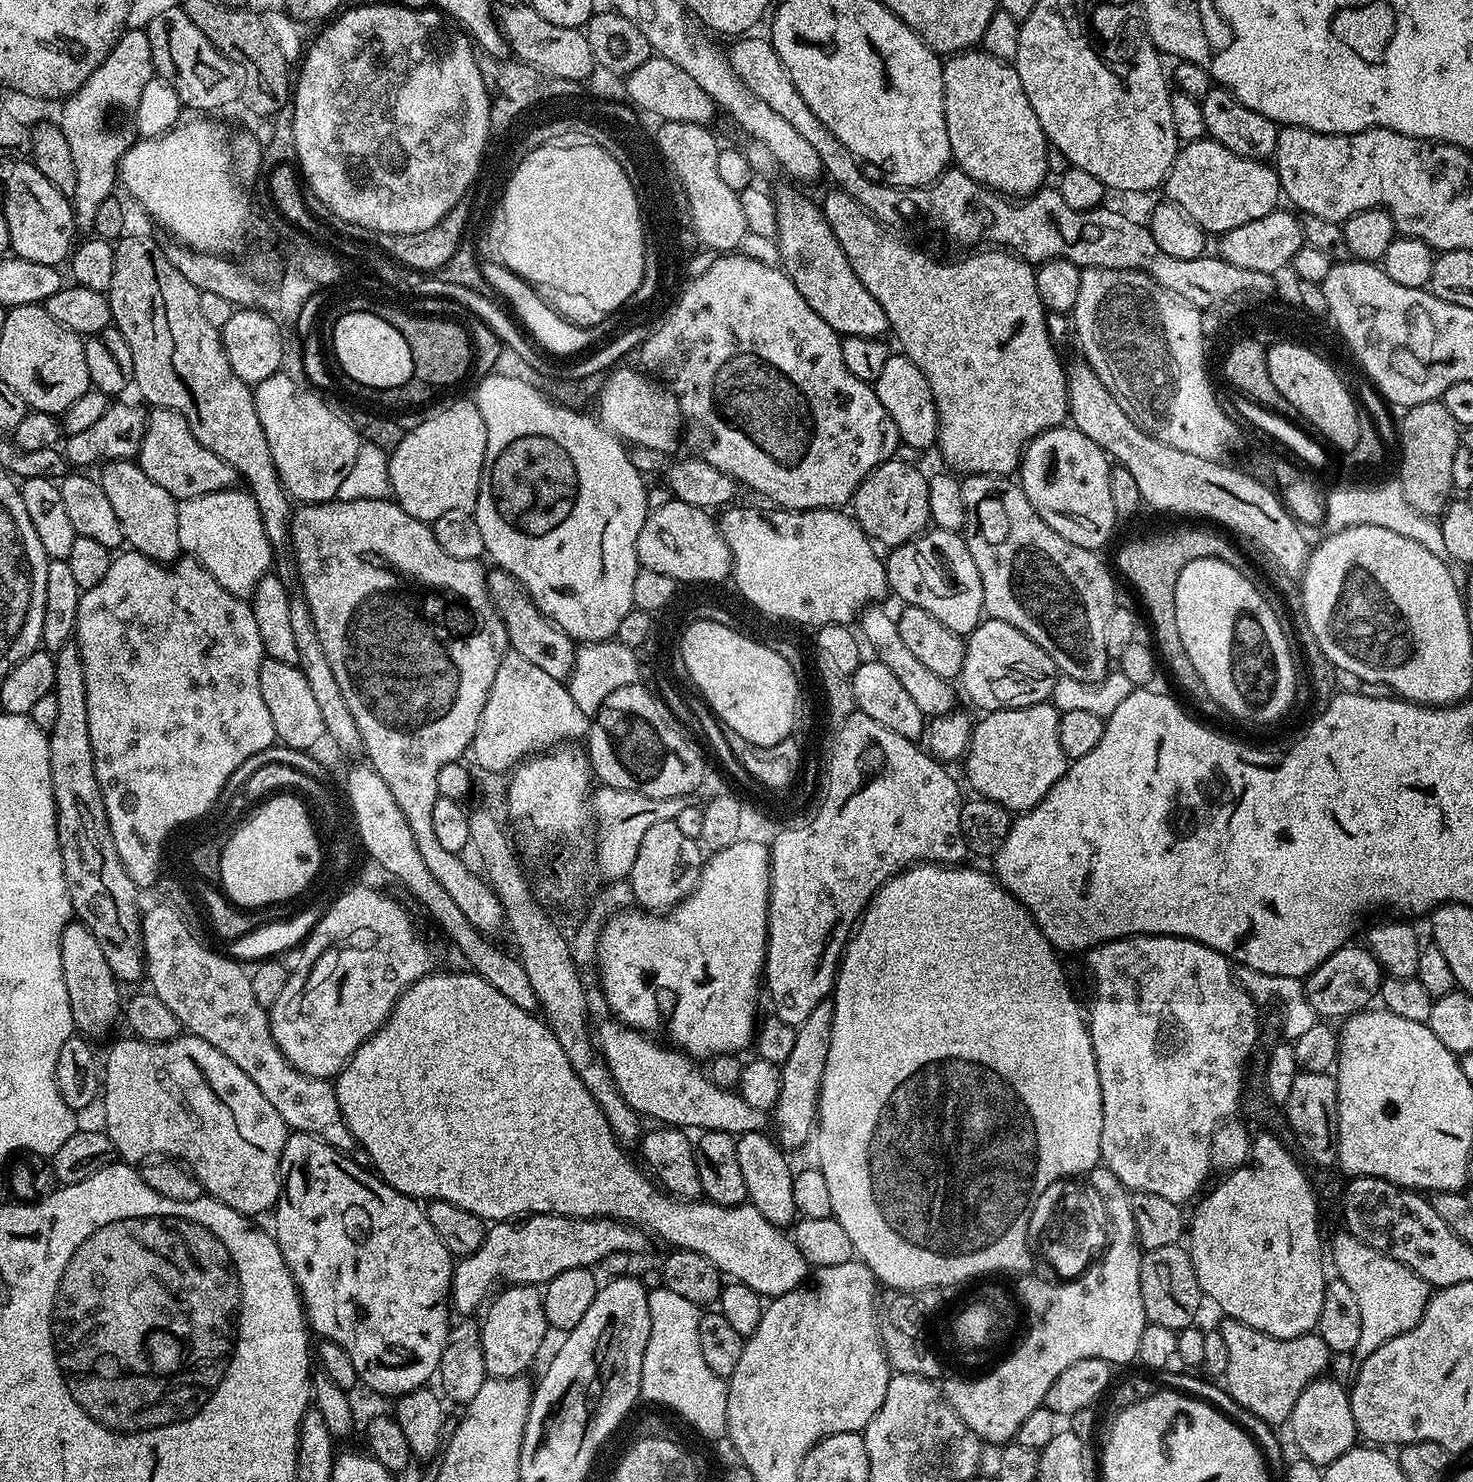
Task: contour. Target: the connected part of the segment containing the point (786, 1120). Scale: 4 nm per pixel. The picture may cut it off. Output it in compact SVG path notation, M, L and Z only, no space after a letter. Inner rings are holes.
M827 999L818 1002L810 1014L806 1014L806 1022L795 1025L796 1037L794 1038L794 1050L790 1050L790 1058L780 1068L780 1093L774 1109L774 1128L776 1124L775 1139L781 1148L791 1150L800 1148L808 1140L808 1135L813 1135L814 1125L818 1120L818 1105L820 1103L820 1083L824 1077L824 1063L830 1050L830 1034L832 1033L832 1023L834 1022L834 1006L832 1000Z

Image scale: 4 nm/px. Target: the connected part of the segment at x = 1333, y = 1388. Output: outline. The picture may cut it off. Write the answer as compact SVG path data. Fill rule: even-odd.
M1321 1378L1310 1382L1302 1394L1298 1394L1298 1402L1294 1402L1294 1410L1290 1427L1292 1440L1301 1457L1315 1464L1327 1466L1333 1464L1342 1454L1346 1454L1357 1443L1358 1433L1354 1414L1352 1413L1352 1397L1349 1389L1344 1388L1336 1380Z

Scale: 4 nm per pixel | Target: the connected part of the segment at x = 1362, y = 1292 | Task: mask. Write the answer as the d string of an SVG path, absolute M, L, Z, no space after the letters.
M1347 1230L1332 1240L1330 1248L1330 1264L1336 1267L1335 1275L1358 1298L1358 1306L1362 1313L1362 1334L1358 1337L1355 1350L1357 1357L1363 1358L1374 1354L1378 1346L1382 1346L1390 1338L1413 1328L1422 1318L1424 1307L1428 1304L1430 1286L1414 1270L1402 1266L1394 1258L1382 1255L1378 1250L1366 1246Z

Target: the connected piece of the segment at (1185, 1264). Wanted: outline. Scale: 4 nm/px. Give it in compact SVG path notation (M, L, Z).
M1171 1244L1145 1251L1140 1258L1140 1281L1142 1306L1146 1310L1148 1323L1177 1330L1191 1328L1197 1323L1202 1293L1187 1247Z

